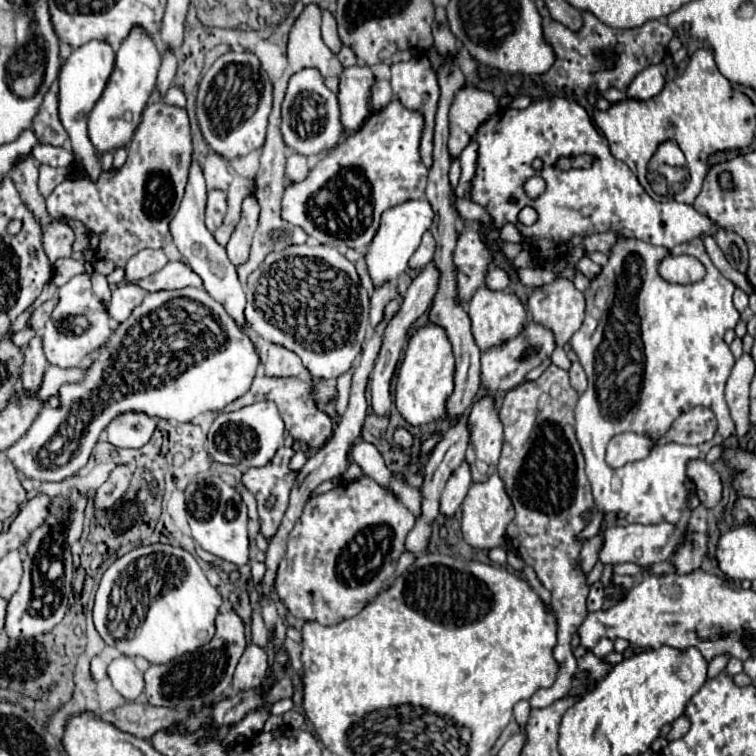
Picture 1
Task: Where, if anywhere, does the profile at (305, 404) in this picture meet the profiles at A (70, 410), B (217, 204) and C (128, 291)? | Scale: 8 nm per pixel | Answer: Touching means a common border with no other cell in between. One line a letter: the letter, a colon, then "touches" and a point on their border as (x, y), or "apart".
A: touches (249, 387)
B: apart
C: apart

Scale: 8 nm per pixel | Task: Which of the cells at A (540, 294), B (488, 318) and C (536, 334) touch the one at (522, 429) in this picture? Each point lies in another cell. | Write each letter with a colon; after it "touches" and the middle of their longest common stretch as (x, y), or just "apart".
A: touches (560, 367)
B: apart
C: touches (516, 386)

